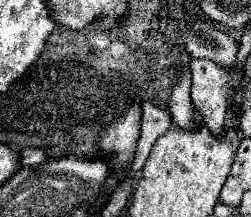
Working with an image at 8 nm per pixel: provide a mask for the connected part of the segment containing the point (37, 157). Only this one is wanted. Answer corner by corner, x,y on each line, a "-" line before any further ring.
23,149
21,151
21,157
19,157
19,165
21,167
27,167
27,165
37,165
37,163
43,163
47,159
45,151
41,149

